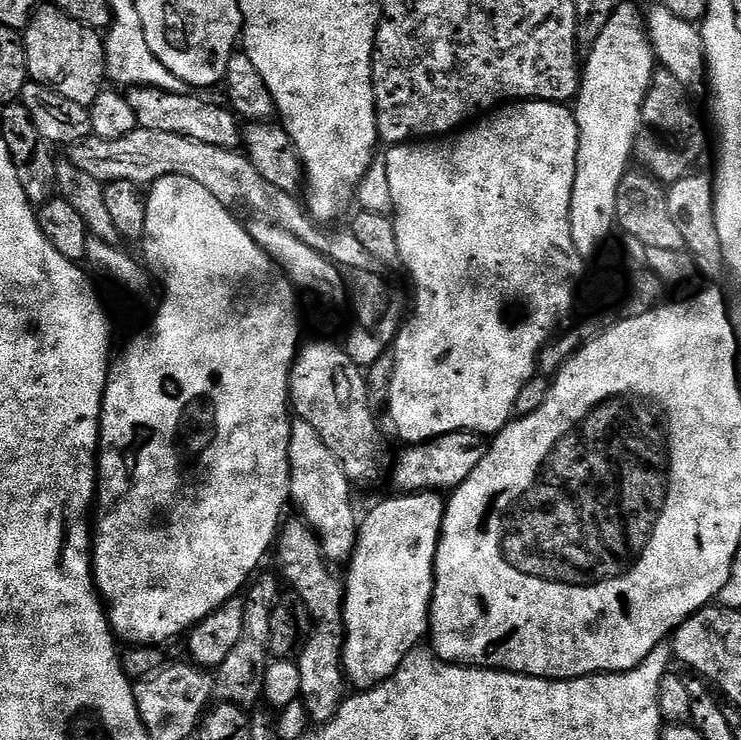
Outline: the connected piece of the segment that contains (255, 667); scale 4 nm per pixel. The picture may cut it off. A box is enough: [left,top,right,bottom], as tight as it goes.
[214,576,282,706]

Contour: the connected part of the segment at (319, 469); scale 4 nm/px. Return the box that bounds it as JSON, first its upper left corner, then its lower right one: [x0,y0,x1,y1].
[288,418,358,561]

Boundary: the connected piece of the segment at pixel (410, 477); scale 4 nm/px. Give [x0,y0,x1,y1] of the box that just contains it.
[390,432,489,494]

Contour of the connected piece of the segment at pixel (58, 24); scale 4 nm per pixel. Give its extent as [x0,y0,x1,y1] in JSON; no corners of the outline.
[23,7,106,106]

